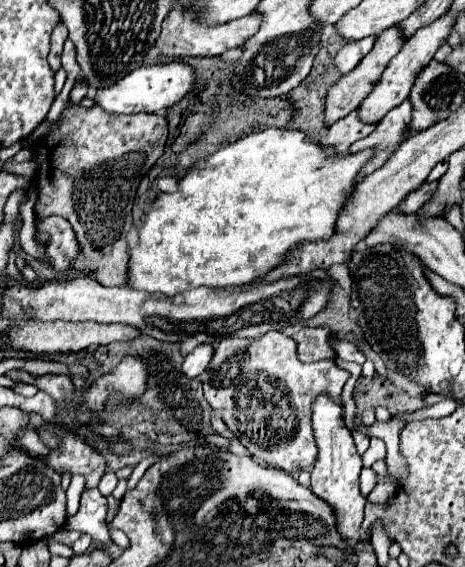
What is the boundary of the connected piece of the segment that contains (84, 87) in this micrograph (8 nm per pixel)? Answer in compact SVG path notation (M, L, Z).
M85 79L82 83L74 85L69 96L72 106L78 105L81 100L87 96L88 89L89 84Z

